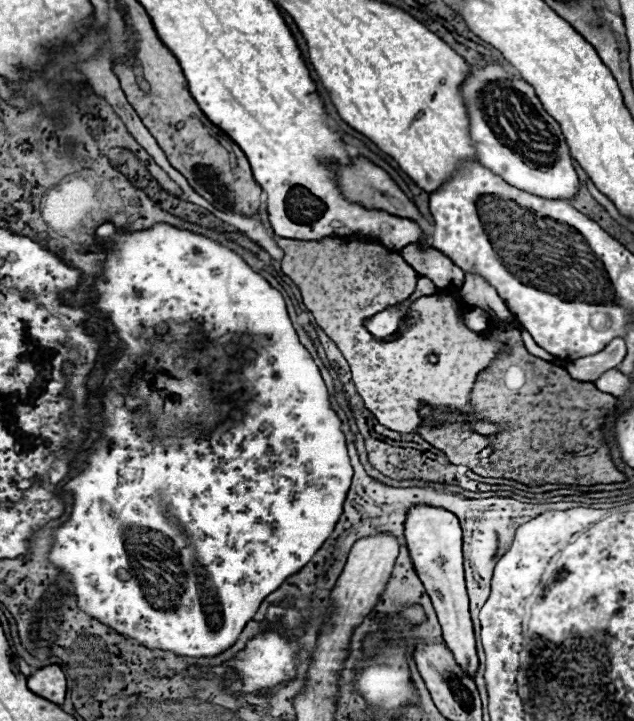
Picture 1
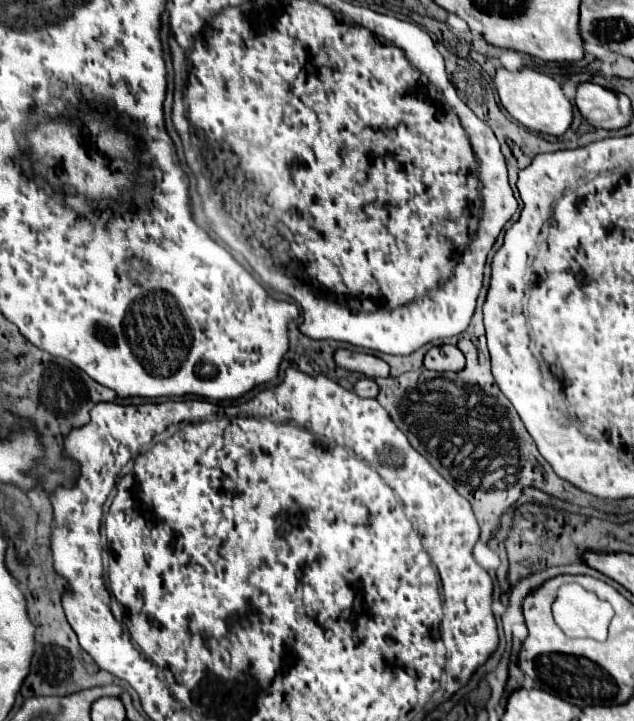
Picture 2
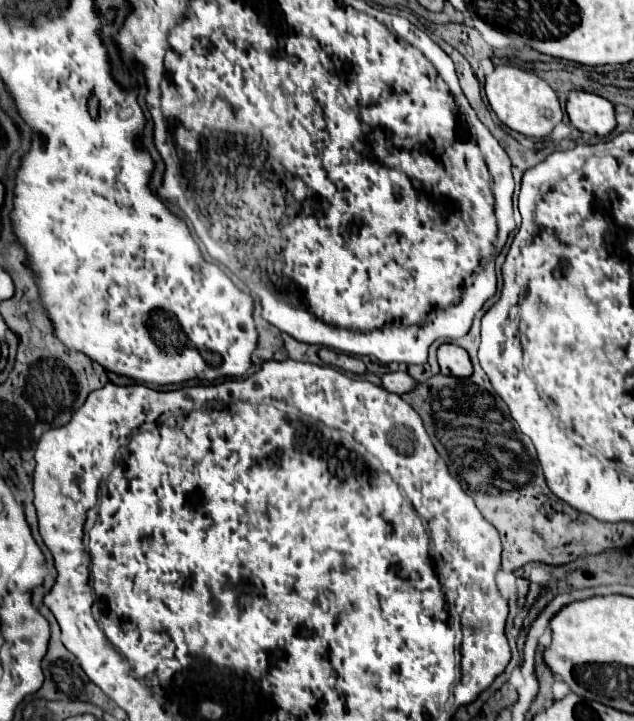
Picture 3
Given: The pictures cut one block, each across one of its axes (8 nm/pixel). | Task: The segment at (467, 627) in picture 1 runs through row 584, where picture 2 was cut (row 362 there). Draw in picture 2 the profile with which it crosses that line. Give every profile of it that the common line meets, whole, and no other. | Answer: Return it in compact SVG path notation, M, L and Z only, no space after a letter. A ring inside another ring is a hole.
M450 344L434 346L424 358L424 366L428 370L440 370L440 372L458 372L464 368L464 354Z

